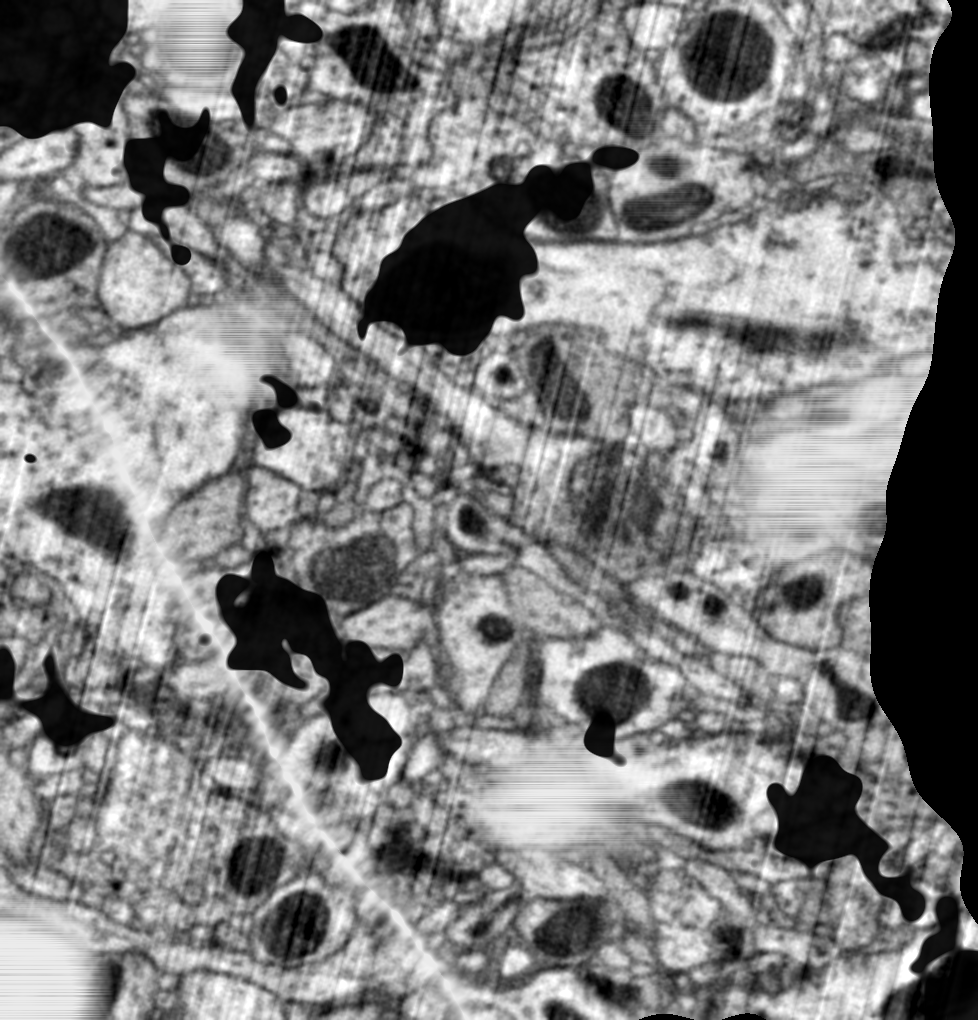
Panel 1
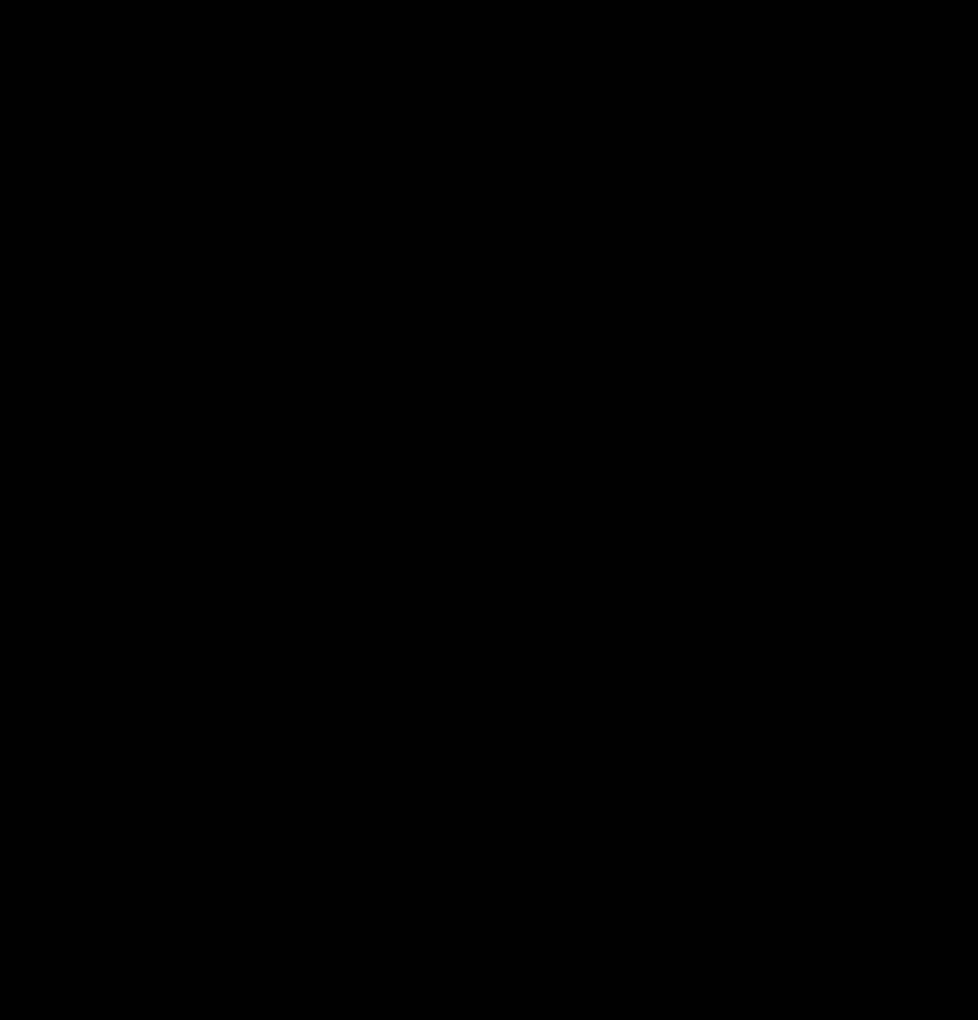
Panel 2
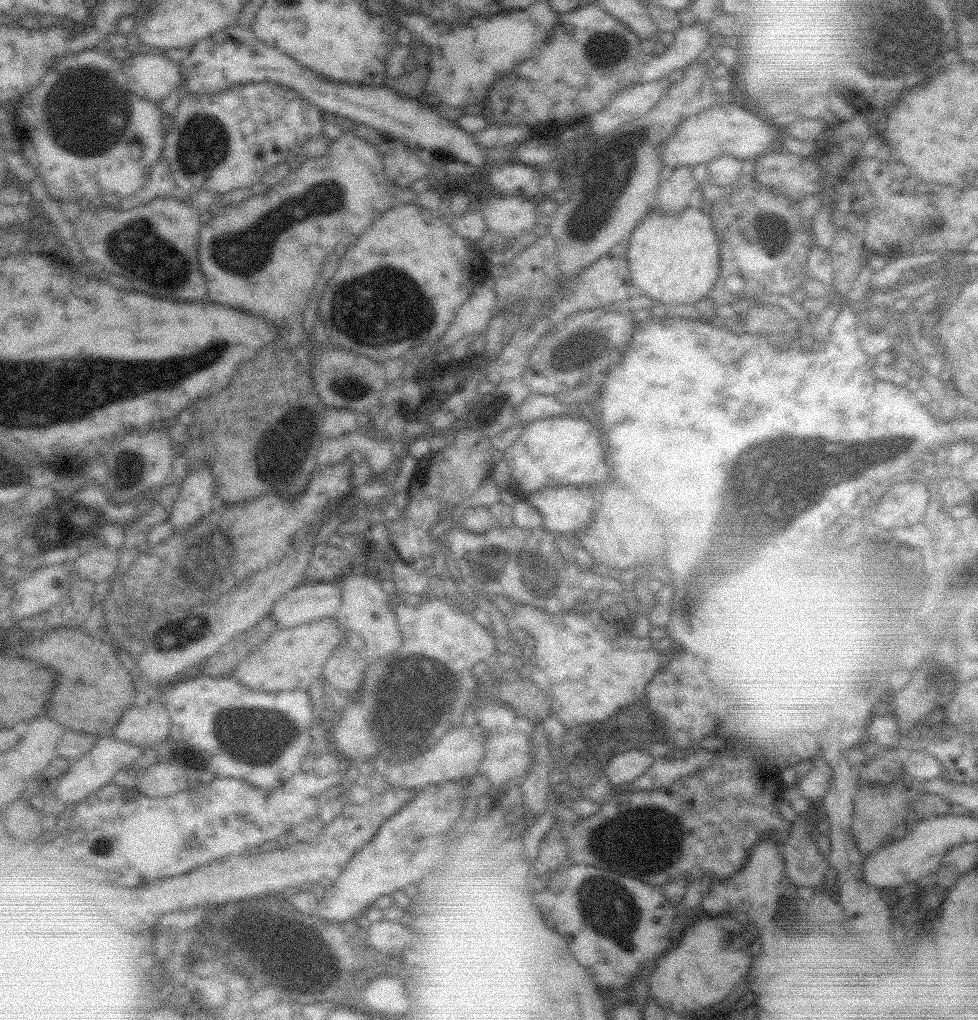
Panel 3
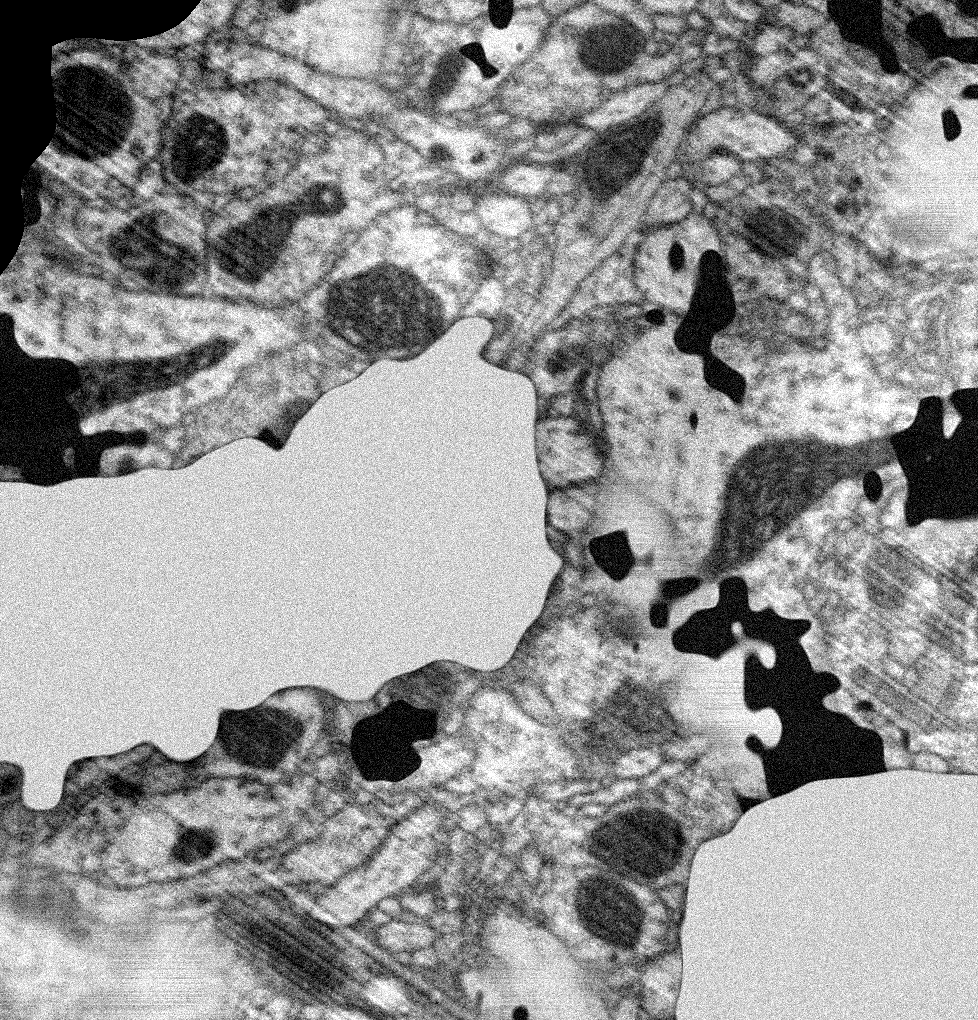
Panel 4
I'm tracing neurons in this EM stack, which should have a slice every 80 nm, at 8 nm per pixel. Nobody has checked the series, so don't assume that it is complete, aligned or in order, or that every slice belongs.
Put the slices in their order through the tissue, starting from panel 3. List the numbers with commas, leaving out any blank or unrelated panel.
3, 4, 1

